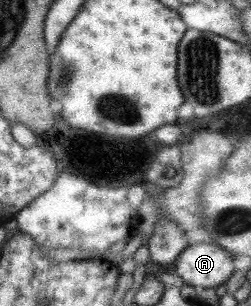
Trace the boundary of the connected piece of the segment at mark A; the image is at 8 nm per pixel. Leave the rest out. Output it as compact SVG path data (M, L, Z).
M190 244L176 258L174 270L183 285L216 289L231 276L233 258L216 244Z

